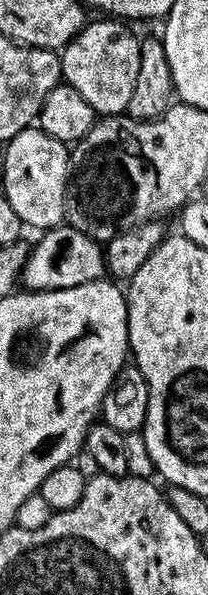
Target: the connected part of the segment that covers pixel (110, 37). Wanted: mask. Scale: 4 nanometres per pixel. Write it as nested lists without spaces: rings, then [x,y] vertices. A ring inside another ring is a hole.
[[[102,19],[83,25],[78,34],[60,50],[62,81],[71,85],[102,117],[116,117],[126,113],[132,91],[136,88],[136,74],[140,71],[139,34],[129,29],[129,24],[118,19]]]

